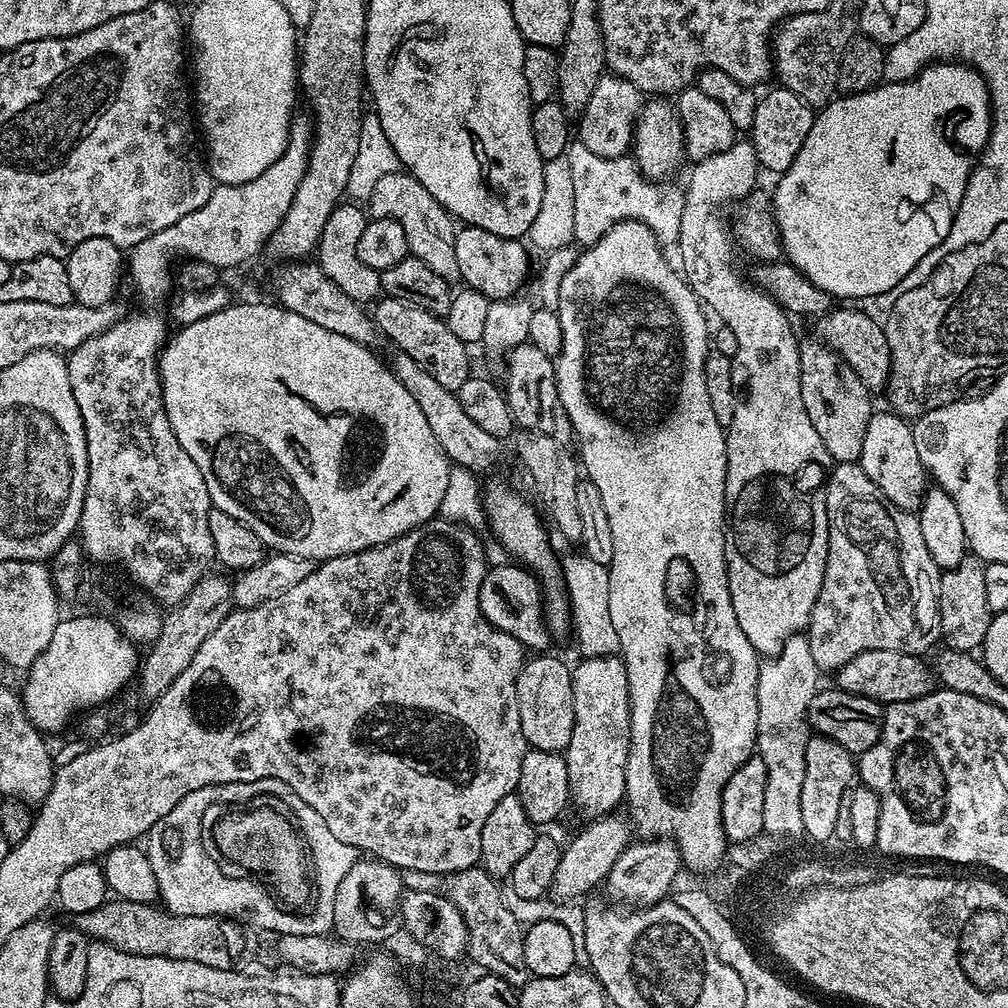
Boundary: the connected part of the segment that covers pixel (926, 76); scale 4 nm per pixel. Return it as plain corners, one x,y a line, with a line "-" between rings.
932,62
929,63
920,75
915,76
913,80
903,80
897,84
891,82
881,82
876,87
866,90
865,92
853,92
851,94
840,94
828,101
823,108
815,113
812,125
810,126
810,134
806,134
806,142
802,142
802,150
798,150
798,158
794,158
794,162
779,177
780,180
776,184
776,193
771,193
772,213
776,219
776,225
780,231
780,247
783,255
786,257
787,263
793,264
794,267
801,270
812,270
808,268
832,268
832,284
830,283
830,291
833,297
842,299
844,302
860,302
856,300
864,300
867,296
879,298
886,290
890,290
894,286
898,286
902,282
902,278
906,278
906,274
910,274
910,270
914,270
914,266
924,264
927,256
930,257
935,253
936,248
946,238
946,234
950,234
950,226
956,217
956,209
959,208
964,191
968,185
968,179
972,173
972,169
985,146
988,144
988,135
992,133
992,102
988,99
988,88
984,85
984,80
975,68
963,62

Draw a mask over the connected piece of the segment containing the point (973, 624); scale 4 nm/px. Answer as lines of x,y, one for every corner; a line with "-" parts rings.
969,554
958,566
941,571
938,585
940,635
947,647
959,652
975,653
983,645
986,630
990,630
992,607
986,602
985,565

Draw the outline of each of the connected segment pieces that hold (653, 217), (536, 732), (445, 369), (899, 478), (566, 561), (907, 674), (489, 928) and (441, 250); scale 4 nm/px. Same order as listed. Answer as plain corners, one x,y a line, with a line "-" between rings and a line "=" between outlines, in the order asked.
579,140
569,143
565,156
573,173
574,232
579,245
588,247
596,244
615,225
626,220
651,222
658,240
670,240
672,244
679,241
682,210
685,209
683,183
676,184
674,180
651,181
641,174
635,157
625,154
618,159
602,158
591,153
586,144
=
536,654
521,668
518,674
518,718
522,718
522,734
529,749
537,748
547,752
564,753
570,746
570,734
574,734
574,690
572,689
572,668
564,665
553,654
=
384,296
377,299
374,304
374,319
377,329
392,339
392,348
397,352
405,352
419,366
425,368
431,377
446,390
455,393
466,382
470,375
468,369
469,345
463,344
458,337
450,331
447,319
430,314
413,304
402,302
393,296
=
891,410
883,411
873,411
870,426
866,426
866,438
858,461
860,469
874,486
878,486
878,490
882,490
882,494
886,494
886,498
890,498
890,502
894,502
894,506
913,514
919,513
930,480
922,458
918,458
918,446
914,446
912,424
=
564,556
562,560
562,583
566,589
568,607
572,614
571,635
576,635
580,656
615,656
619,653
620,643
614,625
610,623
610,578
608,565
599,564
589,556
=
866,650
846,666
842,666
834,673
835,687
843,692
865,696
876,700
881,706
897,704
898,702
910,702
914,698
922,698
927,692
933,691
934,676
923,664
919,655
911,652
899,652
898,650
=
477,866
445,875
443,880
443,895
447,896
454,906
458,906
466,922
467,959
472,959
485,973
501,976
513,990
523,988
530,979
526,954
522,954
524,928
519,918
512,913
511,906
504,901
504,896
496,885
499,884
497,877
491,876
483,867
=
403,170
386,174
374,185
372,197
367,200
366,208
373,217
389,216
402,222
402,230
406,230
409,253
426,262
426,266
430,266
434,274
439,274
443,280
449,282
460,280
458,257
454,254
457,229
452,228
453,217
449,216
448,211
430,194
430,190
422,186
422,182
418,182

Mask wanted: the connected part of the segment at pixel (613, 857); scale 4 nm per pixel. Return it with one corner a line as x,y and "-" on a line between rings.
609,814
597,816
589,819
588,824
569,844
563,845
558,871
554,874
550,892
560,900
572,900
575,896
580,896
583,892
588,892
591,888
596,888
605,883
610,874
610,869
614,867
614,862
618,862
618,854
622,854
628,849
630,843
630,824
624,820
620,814

